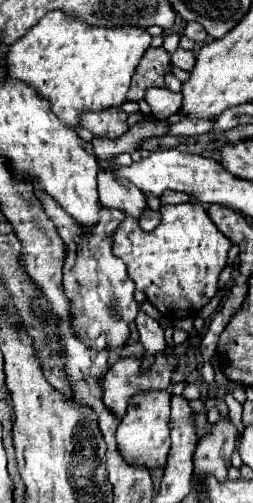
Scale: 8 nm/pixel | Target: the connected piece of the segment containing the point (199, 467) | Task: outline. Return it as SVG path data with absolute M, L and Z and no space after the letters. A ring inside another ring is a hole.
M221 419L213 425L211 435L203 437L195 451L195 473L211 473L219 481L227 479L227 467L231 465L231 453L235 449L237 429L229 419Z

